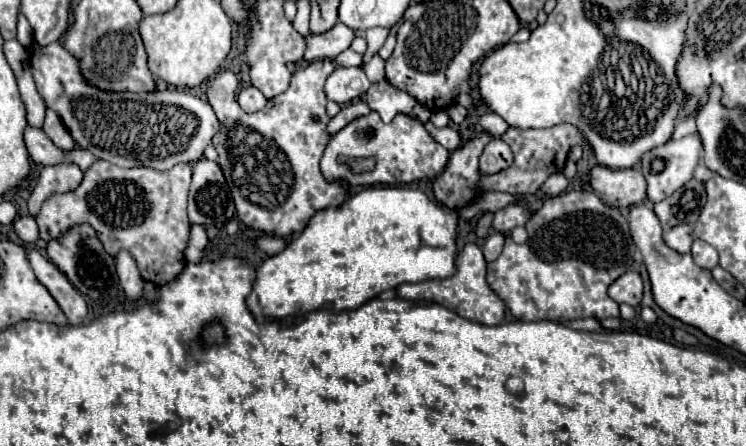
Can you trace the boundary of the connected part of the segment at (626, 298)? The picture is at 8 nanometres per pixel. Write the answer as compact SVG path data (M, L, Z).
M625 272L623 276L619 276L619 280L615 280L609 286L609 296L617 302L617 304L629 304L629 306L639 306L641 298L643 298L643 282L641 276L637 272Z

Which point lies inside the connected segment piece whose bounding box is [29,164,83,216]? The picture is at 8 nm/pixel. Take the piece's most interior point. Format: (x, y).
(62, 178)

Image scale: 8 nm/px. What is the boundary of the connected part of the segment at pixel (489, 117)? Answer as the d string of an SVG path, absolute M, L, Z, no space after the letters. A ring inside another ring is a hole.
M493 112L481 114L481 116L479 116L479 124L481 124L485 130L489 130L491 134L495 134L495 136L501 136L501 134L509 128L509 124L507 124L501 116L497 116L497 114L493 114Z

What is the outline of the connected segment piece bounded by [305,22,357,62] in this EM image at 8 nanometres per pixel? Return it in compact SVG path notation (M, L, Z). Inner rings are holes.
M337 22L329 32L317 36L307 36L307 50L305 60L317 60L317 58L337 58L343 50L351 46L357 32L347 28L343 22Z

